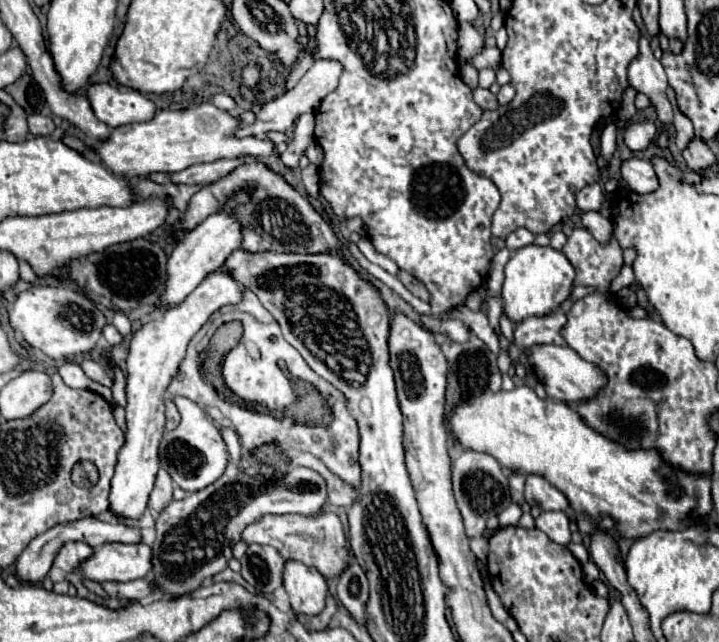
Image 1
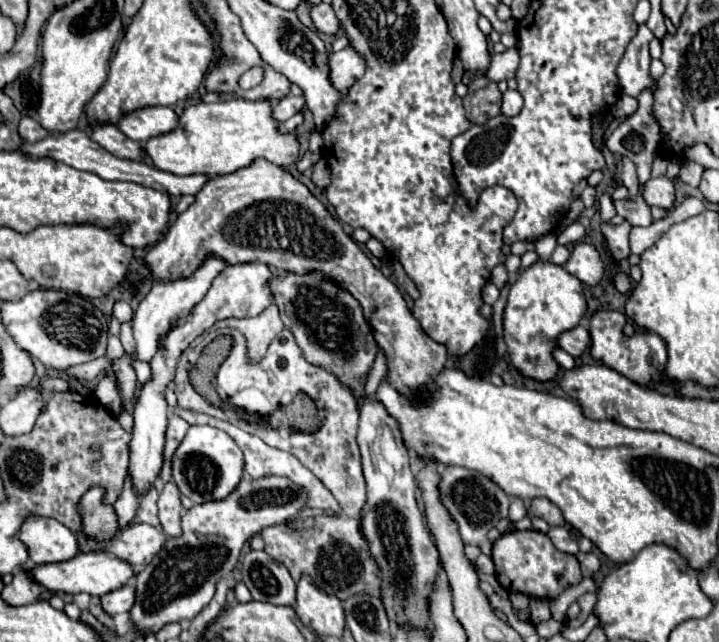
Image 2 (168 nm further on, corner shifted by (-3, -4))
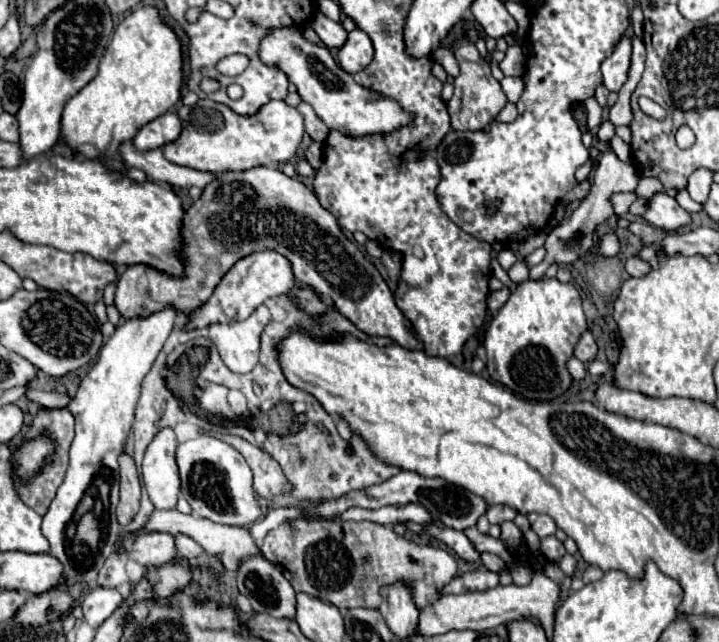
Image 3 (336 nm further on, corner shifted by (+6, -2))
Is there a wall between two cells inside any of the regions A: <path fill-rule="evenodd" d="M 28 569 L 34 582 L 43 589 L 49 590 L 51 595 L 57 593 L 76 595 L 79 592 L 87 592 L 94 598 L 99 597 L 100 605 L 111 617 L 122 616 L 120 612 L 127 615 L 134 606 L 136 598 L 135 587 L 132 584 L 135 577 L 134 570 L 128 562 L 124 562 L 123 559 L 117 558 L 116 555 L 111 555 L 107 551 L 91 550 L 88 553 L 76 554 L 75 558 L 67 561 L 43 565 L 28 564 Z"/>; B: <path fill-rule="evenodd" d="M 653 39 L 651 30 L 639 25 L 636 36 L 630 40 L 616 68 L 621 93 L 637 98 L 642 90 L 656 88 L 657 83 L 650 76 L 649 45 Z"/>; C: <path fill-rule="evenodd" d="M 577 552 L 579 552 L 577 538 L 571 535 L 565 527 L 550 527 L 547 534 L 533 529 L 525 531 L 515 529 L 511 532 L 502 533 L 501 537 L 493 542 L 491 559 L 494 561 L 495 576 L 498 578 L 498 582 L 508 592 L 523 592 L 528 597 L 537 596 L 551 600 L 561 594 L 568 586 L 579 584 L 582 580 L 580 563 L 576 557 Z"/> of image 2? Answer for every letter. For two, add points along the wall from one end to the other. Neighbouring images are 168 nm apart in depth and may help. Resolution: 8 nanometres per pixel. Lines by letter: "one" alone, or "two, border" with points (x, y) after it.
A: two, border (131, 582), (126, 582), (118, 588), (98, 596)
B: one
C: two, border (547, 534), (549, 540), (557, 549), (575, 555)

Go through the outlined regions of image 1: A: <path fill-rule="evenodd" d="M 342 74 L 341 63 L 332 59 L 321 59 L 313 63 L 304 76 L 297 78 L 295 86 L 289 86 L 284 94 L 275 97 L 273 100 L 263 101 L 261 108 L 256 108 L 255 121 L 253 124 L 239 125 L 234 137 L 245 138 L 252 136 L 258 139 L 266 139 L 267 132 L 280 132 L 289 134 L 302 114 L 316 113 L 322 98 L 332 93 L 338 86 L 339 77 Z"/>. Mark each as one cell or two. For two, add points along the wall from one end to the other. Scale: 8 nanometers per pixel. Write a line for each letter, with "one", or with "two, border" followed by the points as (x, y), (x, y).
A: one

